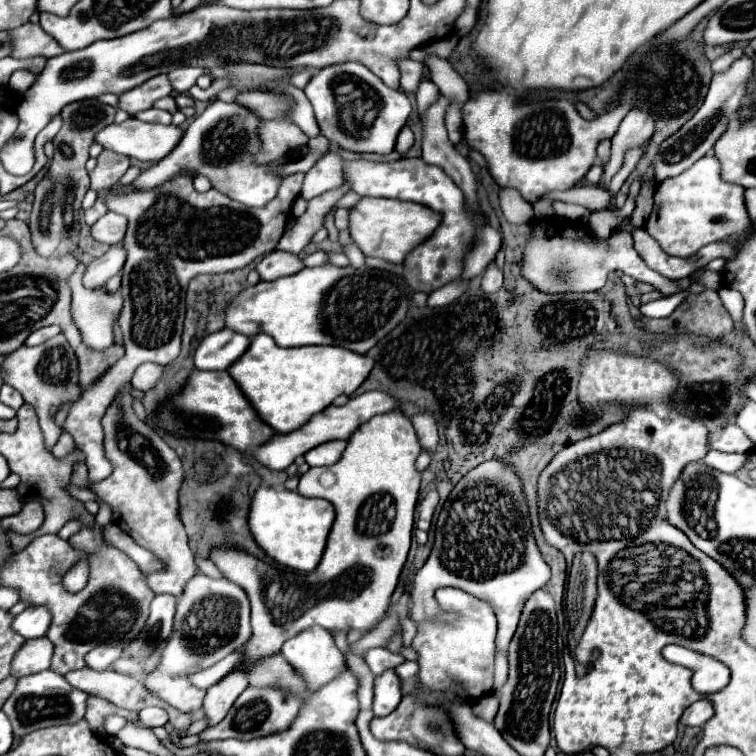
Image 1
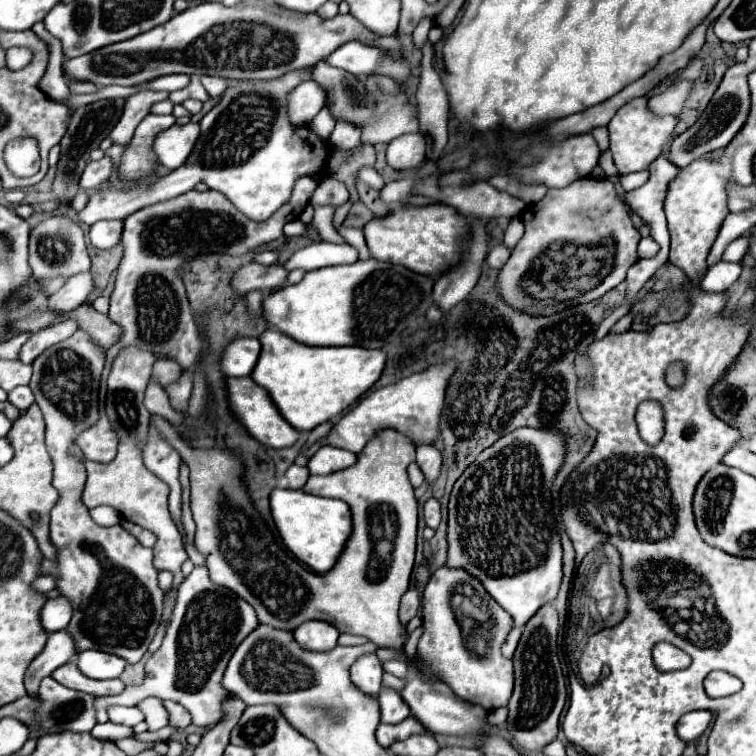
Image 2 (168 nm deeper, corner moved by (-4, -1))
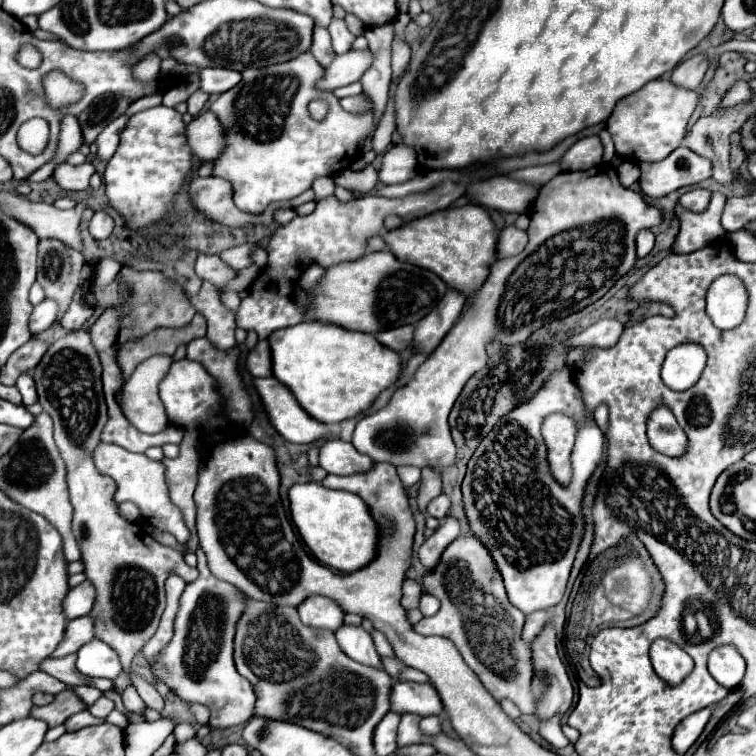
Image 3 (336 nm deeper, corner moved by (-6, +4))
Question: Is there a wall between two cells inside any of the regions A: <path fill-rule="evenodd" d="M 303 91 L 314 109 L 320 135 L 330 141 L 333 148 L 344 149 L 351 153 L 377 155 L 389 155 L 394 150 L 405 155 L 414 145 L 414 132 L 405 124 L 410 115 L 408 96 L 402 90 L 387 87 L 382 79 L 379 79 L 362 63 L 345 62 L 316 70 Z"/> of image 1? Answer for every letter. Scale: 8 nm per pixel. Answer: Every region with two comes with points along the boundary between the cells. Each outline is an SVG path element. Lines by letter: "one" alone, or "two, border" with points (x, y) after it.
A: two, border (405, 125), (398, 132), (394, 149)

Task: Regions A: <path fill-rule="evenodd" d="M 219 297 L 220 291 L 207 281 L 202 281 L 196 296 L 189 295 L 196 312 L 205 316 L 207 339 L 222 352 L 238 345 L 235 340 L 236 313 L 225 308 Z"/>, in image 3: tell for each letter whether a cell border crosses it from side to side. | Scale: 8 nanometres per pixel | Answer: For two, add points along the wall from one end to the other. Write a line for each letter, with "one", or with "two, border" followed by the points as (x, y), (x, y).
A: one

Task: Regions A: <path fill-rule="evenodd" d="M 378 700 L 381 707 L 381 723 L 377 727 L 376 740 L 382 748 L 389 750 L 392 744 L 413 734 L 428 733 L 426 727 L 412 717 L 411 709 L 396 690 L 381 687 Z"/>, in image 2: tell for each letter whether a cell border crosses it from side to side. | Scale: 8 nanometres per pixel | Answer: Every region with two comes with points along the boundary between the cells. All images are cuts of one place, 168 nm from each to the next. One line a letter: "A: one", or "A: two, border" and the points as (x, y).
A: two, border (411, 717), (407, 717), (397, 724), (381, 723)

